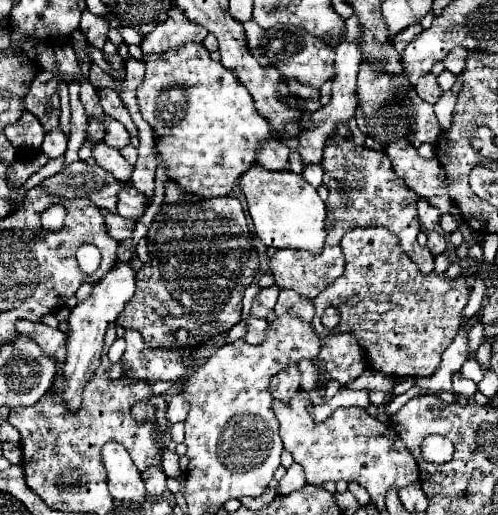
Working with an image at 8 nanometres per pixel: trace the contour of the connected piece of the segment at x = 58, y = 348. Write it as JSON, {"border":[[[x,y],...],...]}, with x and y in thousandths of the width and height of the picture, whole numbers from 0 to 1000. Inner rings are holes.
{"border":[[[48,619],[32,627],[32,639],[36,647],[56,647],[84,674],[88,685],[112,697],[112,709],[124,709],[124,693],[133,689],[133,647],[84,627],[48,623]]]}

